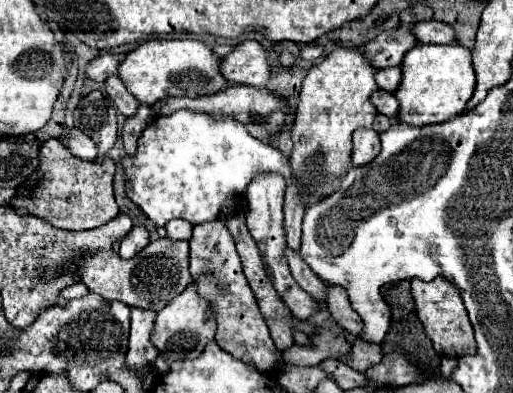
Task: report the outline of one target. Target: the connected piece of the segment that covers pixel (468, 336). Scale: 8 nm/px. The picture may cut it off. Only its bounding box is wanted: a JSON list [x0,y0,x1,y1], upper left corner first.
[411,277,477,357]

